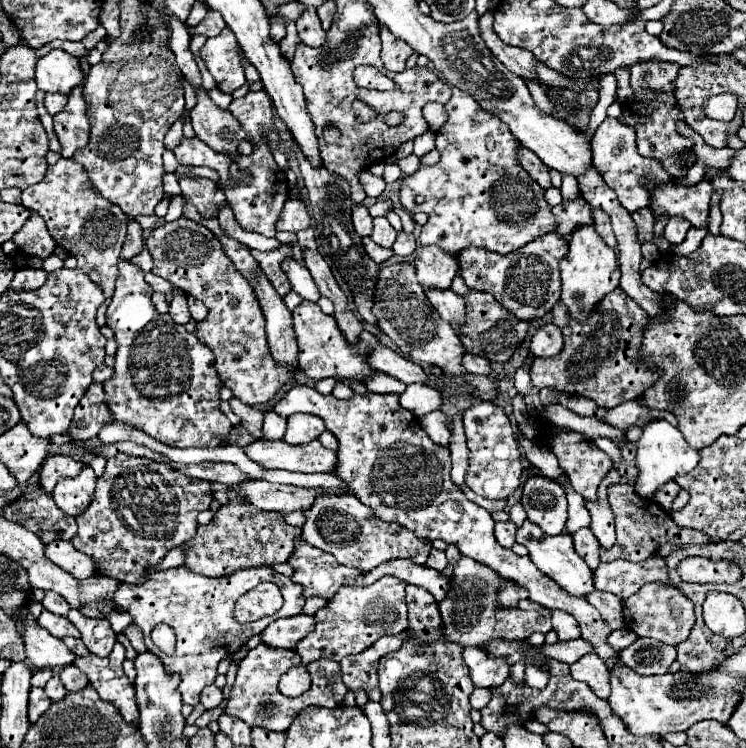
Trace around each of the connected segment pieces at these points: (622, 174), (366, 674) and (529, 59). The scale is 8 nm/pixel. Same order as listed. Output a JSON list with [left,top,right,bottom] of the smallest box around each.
[[593,118,671,212],[339,632,411,692],[479,12,539,82]]

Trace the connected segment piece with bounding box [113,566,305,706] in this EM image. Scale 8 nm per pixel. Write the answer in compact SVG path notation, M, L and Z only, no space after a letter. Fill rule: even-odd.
M185 566L179 568L169 568L161 572L153 572L143 586L135 584L119 584L115 598L119 606L127 608L129 614L133 616L135 624L143 630L147 650L153 652L163 660L167 666L167 672L181 674L181 684L179 692L183 696L185 704L195 706L199 702L199 694L205 686L213 684L217 678L217 664L225 658L231 658L251 636L261 634L271 622L279 618L289 618L297 616L303 612L305 596L303 596L303 586L295 584L291 578L277 574L273 568L255 568L255 570L239 570L239 574L231 574L231 578L207 578L201 574L191 572ZM261 582L273 582L281 588L283 594L283 608L273 614L265 616L263 620L257 620L253 624L239 624L233 618L233 606L239 600L241 594L249 592ZM155 624L169 624L175 634L177 634L177 644L175 644L175 654L165 656L153 642L151 642L151 630Z

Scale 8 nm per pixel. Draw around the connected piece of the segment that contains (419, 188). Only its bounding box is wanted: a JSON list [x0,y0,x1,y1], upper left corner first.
[401,88,555,254]

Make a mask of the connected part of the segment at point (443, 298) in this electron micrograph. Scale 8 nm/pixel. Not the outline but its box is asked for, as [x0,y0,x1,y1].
[423,288,465,324]

